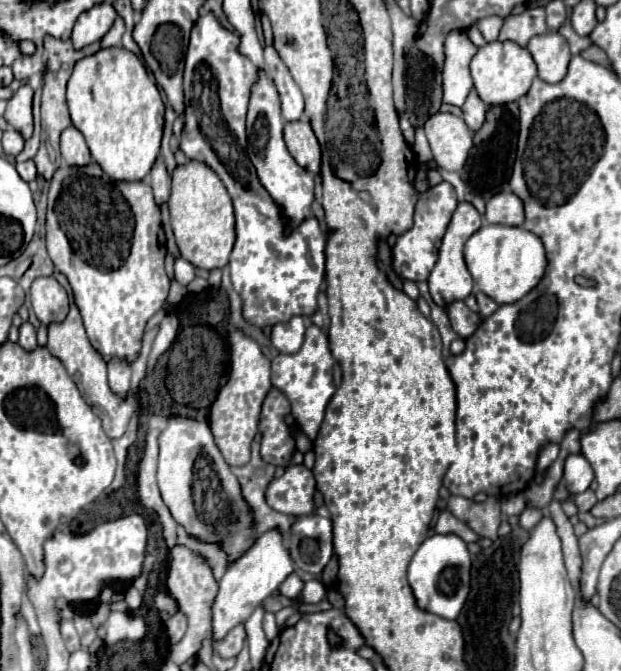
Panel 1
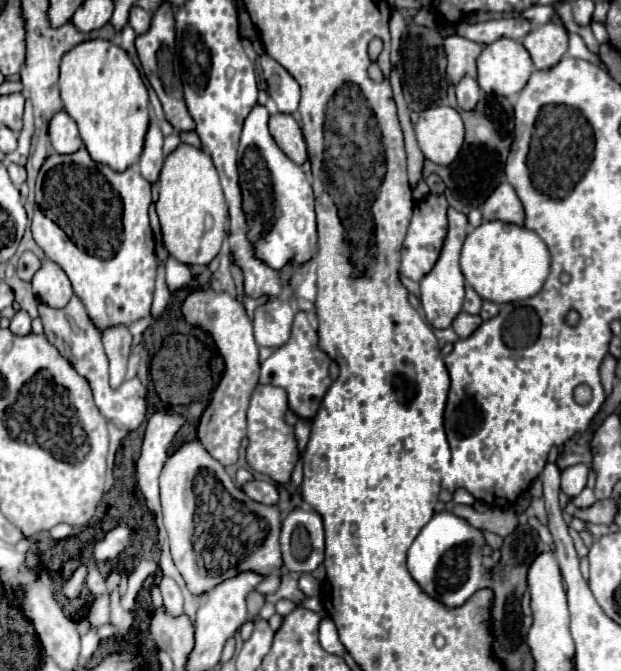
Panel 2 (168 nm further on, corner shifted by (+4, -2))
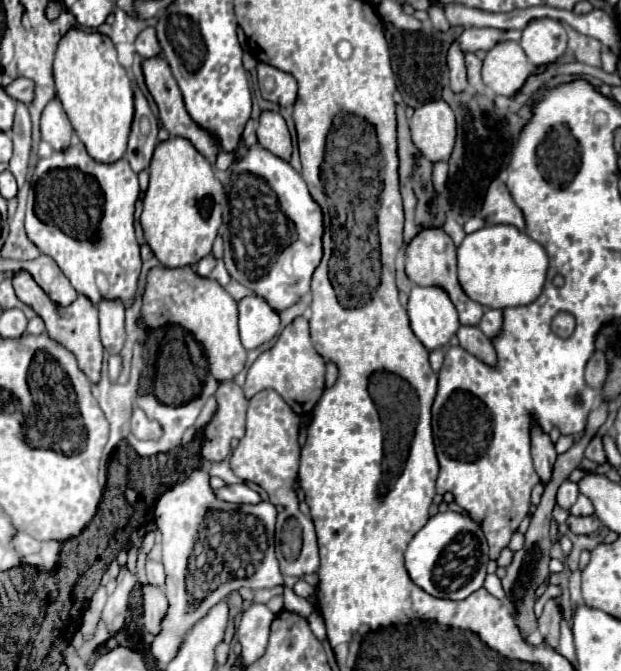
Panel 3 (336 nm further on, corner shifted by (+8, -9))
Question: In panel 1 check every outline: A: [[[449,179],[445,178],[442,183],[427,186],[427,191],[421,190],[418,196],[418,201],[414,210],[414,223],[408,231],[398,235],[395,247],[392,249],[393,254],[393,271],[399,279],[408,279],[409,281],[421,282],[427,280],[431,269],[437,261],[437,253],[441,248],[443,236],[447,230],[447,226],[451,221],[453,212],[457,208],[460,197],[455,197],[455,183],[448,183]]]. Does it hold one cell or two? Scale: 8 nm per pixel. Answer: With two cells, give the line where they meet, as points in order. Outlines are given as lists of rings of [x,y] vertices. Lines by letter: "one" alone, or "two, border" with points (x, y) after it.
A: one

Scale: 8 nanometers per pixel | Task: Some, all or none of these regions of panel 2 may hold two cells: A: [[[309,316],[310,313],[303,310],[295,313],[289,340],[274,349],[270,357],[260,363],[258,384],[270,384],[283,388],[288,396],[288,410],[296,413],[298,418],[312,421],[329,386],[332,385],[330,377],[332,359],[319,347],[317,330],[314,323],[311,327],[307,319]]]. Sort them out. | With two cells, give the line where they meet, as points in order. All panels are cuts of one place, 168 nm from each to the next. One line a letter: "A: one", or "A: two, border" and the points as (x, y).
A: one

